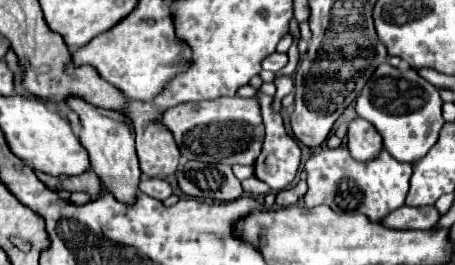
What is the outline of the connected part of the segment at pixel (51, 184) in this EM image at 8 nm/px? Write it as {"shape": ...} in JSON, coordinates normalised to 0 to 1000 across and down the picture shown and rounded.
{"shape":[[[198,642],[198,649],[185,649],[176,664],[158,664],[158,672],[119,672],[119,664],[105,664],[105,657],[92,657],[84,649],[84,672],[114,717],[132,725],[132,717],[149,717],[149,725],[189,725],[193,740],[211,747],[224,732],[224,687],[220,672]]]}

